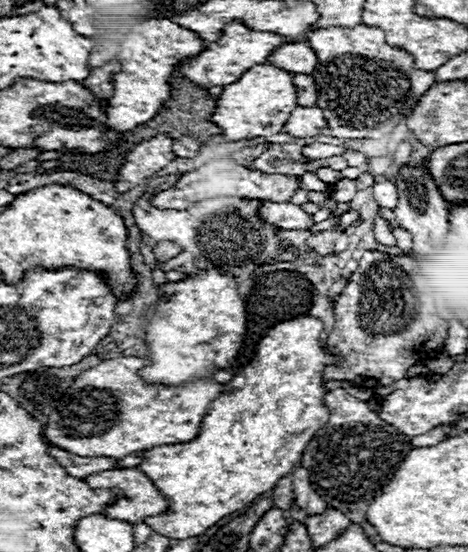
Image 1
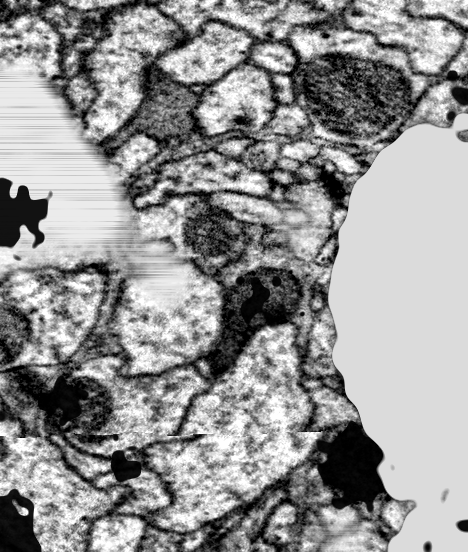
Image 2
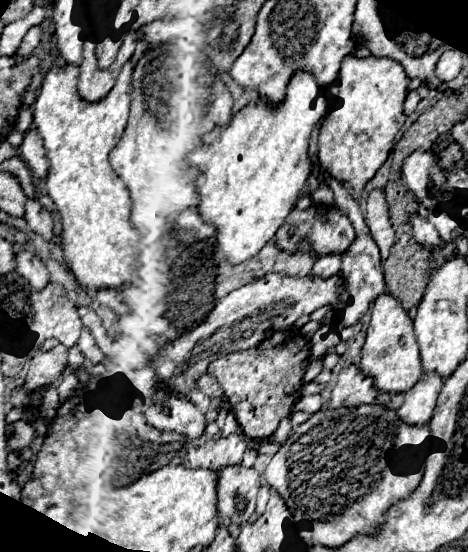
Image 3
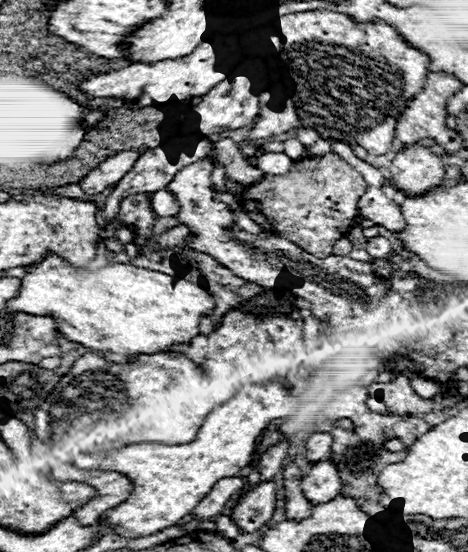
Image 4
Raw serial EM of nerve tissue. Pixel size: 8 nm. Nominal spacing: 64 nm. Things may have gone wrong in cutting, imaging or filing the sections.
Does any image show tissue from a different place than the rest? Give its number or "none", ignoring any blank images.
none

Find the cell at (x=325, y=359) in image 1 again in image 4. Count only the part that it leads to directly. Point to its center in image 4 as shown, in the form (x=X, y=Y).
(x=170, y=479)

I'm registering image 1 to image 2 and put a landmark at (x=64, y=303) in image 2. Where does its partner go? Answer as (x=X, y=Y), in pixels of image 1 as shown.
(x=78, y=304)

